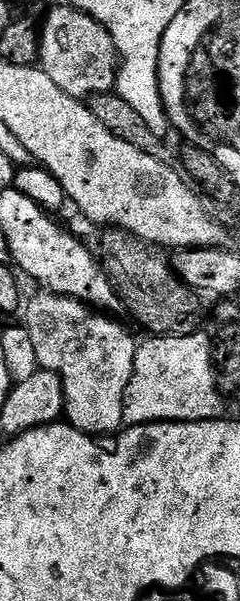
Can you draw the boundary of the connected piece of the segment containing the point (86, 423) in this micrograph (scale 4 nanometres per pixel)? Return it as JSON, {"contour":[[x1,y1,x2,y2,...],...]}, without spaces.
{"contour":[[39,290,30,300,31,297,25,304,25,327,33,340,40,369,55,372,61,378,67,399,66,423,72,424,82,432,90,432,93,436,118,433,124,427,123,403,127,387,133,378,137,340,131,337,131,332,125,325,110,320,107,317,110,315,92,308,81,300,74,300,71,296,59,296,55,292]]}

